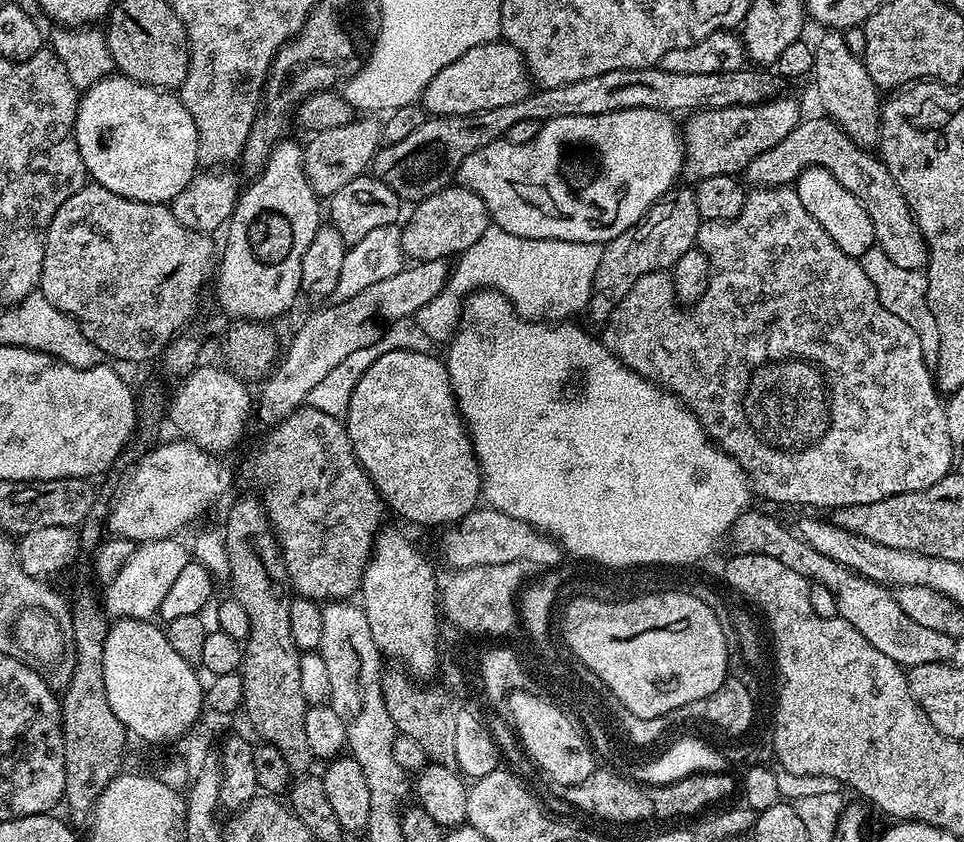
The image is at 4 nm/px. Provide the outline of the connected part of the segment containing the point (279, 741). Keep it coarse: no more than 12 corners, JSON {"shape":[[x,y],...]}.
{"shape":[[240,500],[222,528],[231,595],[250,618],[244,706],[259,739],[304,774],[309,704],[288,600]]}

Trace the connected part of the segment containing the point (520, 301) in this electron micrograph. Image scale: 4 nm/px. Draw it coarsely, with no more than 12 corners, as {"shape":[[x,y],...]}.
{"shape":[[489,226],[417,323],[437,345],[465,299],[502,293],[525,318],[587,305],[599,244]]}

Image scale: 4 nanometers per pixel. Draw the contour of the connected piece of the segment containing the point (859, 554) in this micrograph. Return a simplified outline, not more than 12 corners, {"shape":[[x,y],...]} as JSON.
{"shape":[[831,522],[798,527],[814,550],[885,586],[939,587],[934,557]]}

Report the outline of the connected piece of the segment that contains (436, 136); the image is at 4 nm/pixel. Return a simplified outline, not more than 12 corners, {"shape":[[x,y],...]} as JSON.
{"shape":[[623,68],[510,106],[425,119],[370,168],[401,201],[523,120],[765,103],[756,72]]}

